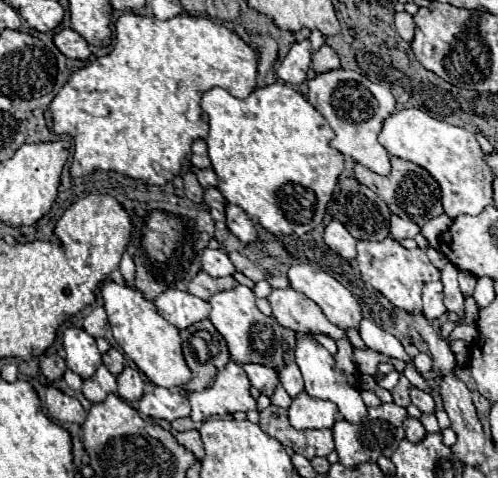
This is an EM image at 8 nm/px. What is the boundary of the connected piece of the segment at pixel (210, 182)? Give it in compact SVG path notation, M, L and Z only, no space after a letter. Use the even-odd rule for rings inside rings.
M198 169L198 171L194 171L194 173L196 173L196 177L198 177L198 183L200 183L204 189L218 185L218 177L214 175L212 169Z

